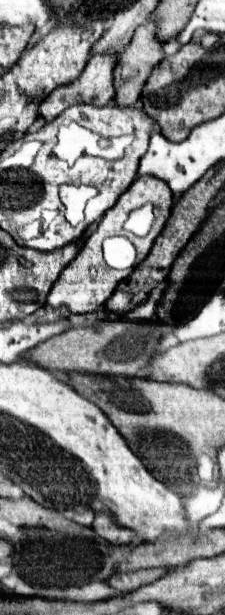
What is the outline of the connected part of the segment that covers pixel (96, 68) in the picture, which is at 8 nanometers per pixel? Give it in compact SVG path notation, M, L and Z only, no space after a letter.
M92 54L76 82L68 86L60 86L60 90L52 92L44 106L40 106L40 116L46 120L54 120L60 112L74 104L96 104L106 106L114 100L114 68L118 54Z

